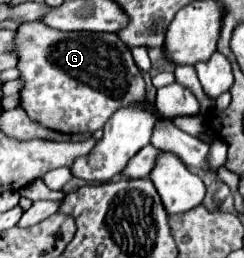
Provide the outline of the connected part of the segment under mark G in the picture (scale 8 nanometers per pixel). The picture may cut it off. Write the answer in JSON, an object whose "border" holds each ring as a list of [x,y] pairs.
{"border":[[[22,23],[16,31],[16,57],[18,57],[18,65],[16,69],[20,71],[20,81],[24,83],[22,89],[20,89],[20,105],[24,107],[24,111],[28,111],[28,117],[34,121],[34,123],[40,123],[42,127],[48,127],[52,131],[58,131],[58,133],[68,133],[68,135],[74,135],[74,133],[94,133],[98,129],[102,129],[106,125],[106,121],[112,117],[112,111],[132,103],[132,101],[144,101],[146,99],[146,89],[144,89],[144,79],[142,79],[142,73],[140,69],[136,67],[134,59],[132,59],[132,53],[130,53],[130,47],[124,45],[124,41],[118,37],[118,35],[112,35],[112,33],[78,33],[78,31],[56,31],[44,23]]]}

